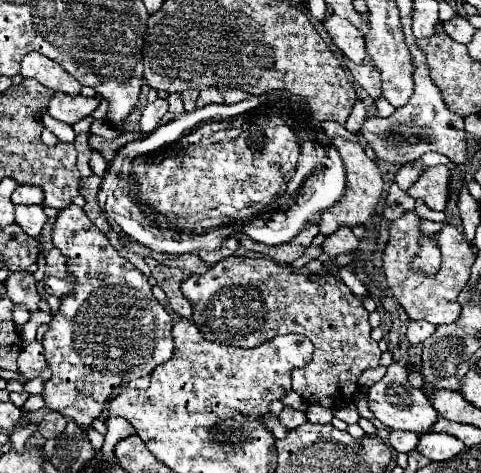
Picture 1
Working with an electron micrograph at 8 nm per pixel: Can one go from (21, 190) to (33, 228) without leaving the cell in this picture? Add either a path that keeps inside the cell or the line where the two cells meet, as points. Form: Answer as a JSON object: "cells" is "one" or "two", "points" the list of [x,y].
{"cells":"two","points":[[15,206],[19,204],[43,205]]}

